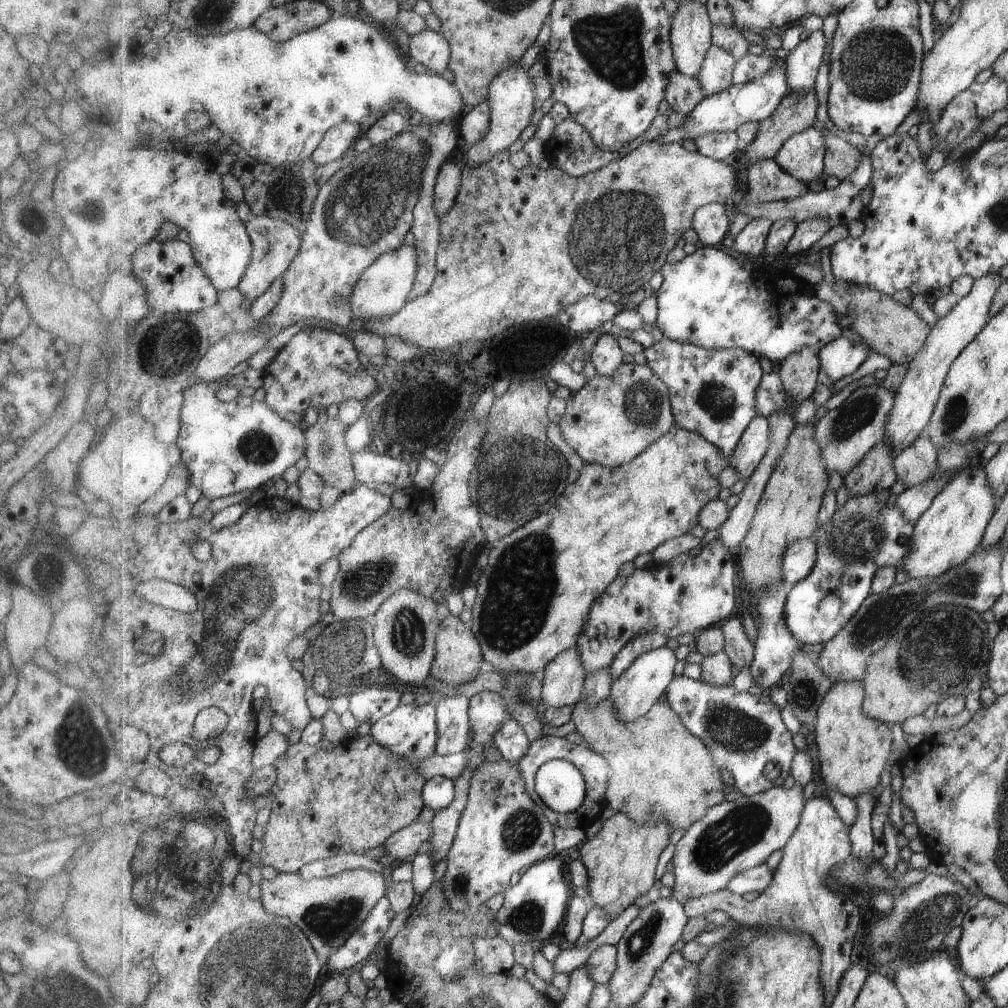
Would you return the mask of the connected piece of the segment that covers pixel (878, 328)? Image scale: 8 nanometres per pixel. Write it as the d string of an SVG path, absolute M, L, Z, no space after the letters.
M855 283L849 285L851 301L846 303L847 312L855 314L851 328L872 351L888 357L893 364L909 367L925 347L932 328L925 320L920 320L913 308L899 304L890 295Z

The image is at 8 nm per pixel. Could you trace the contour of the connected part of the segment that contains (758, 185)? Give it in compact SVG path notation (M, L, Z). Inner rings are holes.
M762 159L747 166L748 191L746 198L755 203L767 203L772 201L797 199L804 196L808 191L805 181L794 178L788 174L774 159Z

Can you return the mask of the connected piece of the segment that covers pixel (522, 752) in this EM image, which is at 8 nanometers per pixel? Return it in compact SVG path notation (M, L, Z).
M510 719L494 735L493 745L500 751L505 761L519 764L527 755L532 743L527 737L525 728L516 719Z

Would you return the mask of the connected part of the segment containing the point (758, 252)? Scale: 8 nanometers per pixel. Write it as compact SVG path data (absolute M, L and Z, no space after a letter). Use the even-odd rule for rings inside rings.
M753 219L752 222L734 238L732 246L737 252L749 256L761 256L766 252L774 222L768 219Z

